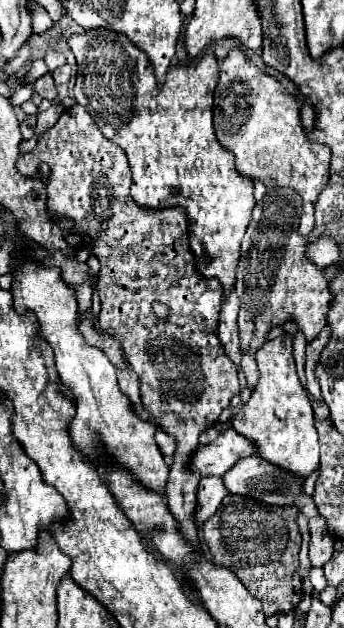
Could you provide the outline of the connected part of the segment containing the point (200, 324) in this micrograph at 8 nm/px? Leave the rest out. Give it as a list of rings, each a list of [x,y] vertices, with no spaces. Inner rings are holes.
[[[74,104],[66,110],[60,120],[40,134],[36,148],[32,152],[20,154],[16,168],[22,176],[30,180],[38,180],[46,186],[46,210],[50,220],[56,224],[60,216],[70,218],[74,222],[72,232],[88,236],[92,240],[90,256],[96,256],[102,266],[102,274],[98,276],[98,292],[100,292],[100,328],[112,336],[116,336],[122,344],[124,356],[130,362],[132,370],[140,378],[140,396],[144,408],[152,414],[158,428],[178,440],[178,448],[174,454],[174,464],[170,466],[168,484],[166,484],[166,500],[170,512],[180,522],[180,532],[190,544],[200,550],[198,544],[198,528],[194,526],[194,510],[196,510],[196,488],[200,476],[188,470],[190,454],[198,446],[198,436],[210,428],[220,412],[230,406],[234,394],[240,394],[236,364],[226,356],[220,340],[218,340],[218,312],[222,306],[222,286],[216,280],[204,280],[198,276],[194,268],[194,254],[188,246],[188,240],[182,240],[182,234],[188,230],[188,218],[182,208],[166,208],[166,210],[142,210],[130,196],[130,168],[128,160],[116,144],[106,140],[94,120],[88,116],[86,108]],[[46,162],[50,166],[50,174],[40,176],[38,166]],[[162,302],[168,306],[170,314],[166,320],[156,318],[152,314],[152,304]]]

